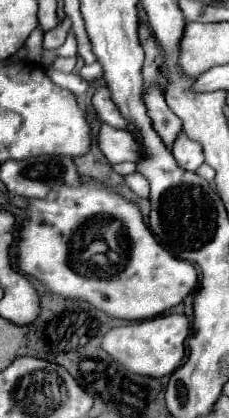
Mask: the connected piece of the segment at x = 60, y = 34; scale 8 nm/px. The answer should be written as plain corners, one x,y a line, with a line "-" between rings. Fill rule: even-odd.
66,17
61,23
62,24
55,27
55,29
52,29
51,31
48,31
44,34
43,49
56,49
63,45
67,38
67,33
72,26
72,23
68,17

